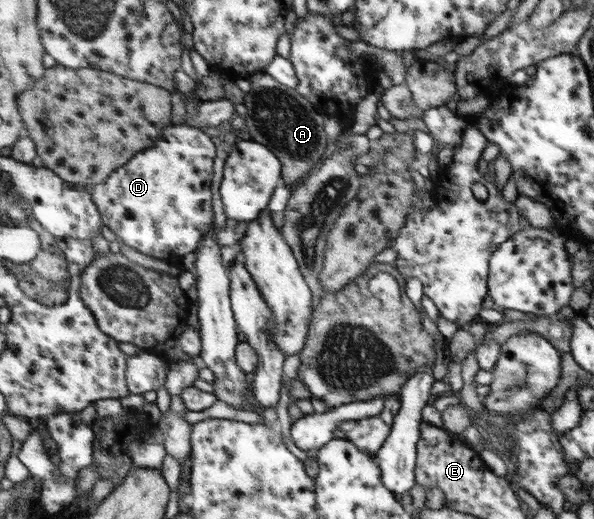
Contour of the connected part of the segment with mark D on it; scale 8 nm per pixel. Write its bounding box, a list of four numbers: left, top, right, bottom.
[93,125,218,260]

